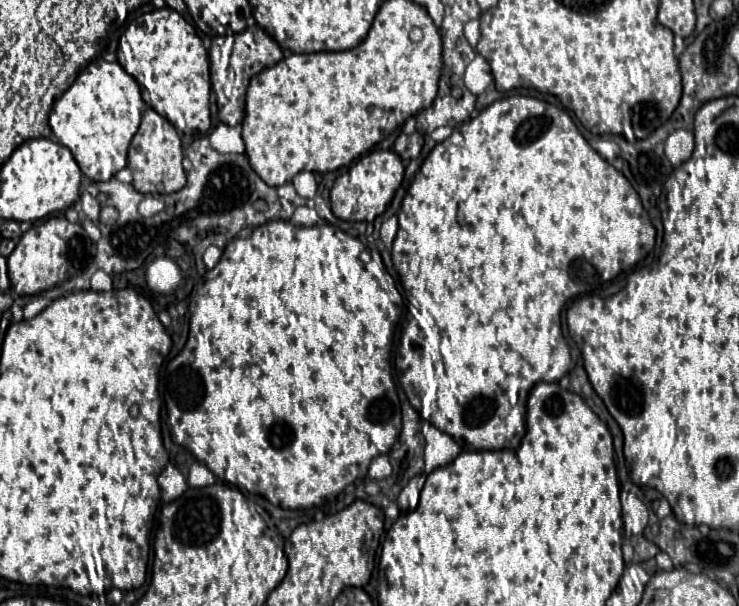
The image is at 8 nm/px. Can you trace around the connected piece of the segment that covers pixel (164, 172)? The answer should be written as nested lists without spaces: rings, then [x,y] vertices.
[[[148,108],[142,114],[140,132],[136,132],[136,136],[132,138],[130,148],[128,148],[128,166],[126,168],[134,176],[132,186],[142,194],[152,194],[152,196],[172,194],[186,184],[186,172],[182,168],[180,136],[176,134],[176,128],[166,118],[156,114],[152,108]]]

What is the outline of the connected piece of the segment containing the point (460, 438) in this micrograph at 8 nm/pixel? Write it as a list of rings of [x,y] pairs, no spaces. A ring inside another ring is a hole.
[[[510,96],[496,100],[486,106],[476,118],[462,122],[454,128],[452,136],[432,148],[426,156],[424,164],[416,172],[416,178],[404,198],[404,210],[400,206],[398,212],[398,234],[392,246],[392,262],[398,270],[402,290],[408,300],[407,325],[403,331],[399,354],[401,360],[395,360],[394,372],[400,376],[402,390],[406,392],[410,404],[421,418],[434,424],[438,430],[452,434],[456,442],[460,442],[462,450],[506,450],[518,448],[520,440],[526,432],[526,398],[530,388],[536,382],[558,382],[570,370],[570,350],[562,336],[560,312],[562,306],[578,294],[592,292],[596,286],[610,282],[620,272],[632,268],[654,248],[656,230],[650,224],[648,212],[644,210],[638,192],[632,184],[618,172],[612,164],[608,164],[578,132],[572,118],[532,96]],[[512,306],[512,318],[520,318],[518,324],[508,322],[508,312]]]

